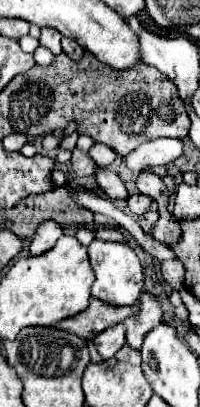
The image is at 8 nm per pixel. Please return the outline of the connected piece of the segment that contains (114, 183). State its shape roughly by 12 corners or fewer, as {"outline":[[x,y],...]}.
{"outline":[[98,167],[96,181],[110,199],[124,203],[128,189],[116,173]]}

